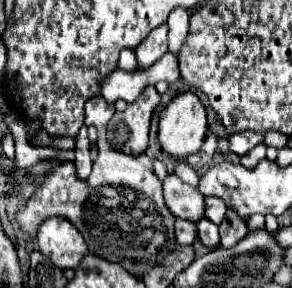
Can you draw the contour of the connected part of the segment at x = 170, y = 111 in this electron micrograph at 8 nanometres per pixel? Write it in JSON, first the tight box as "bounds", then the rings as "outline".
{"bounds":[159,92,207,158],"outline":[[[193,92],[177,94],[159,114],[159,142],[173,158],[197,154],[207,134],[207,112]]]}

